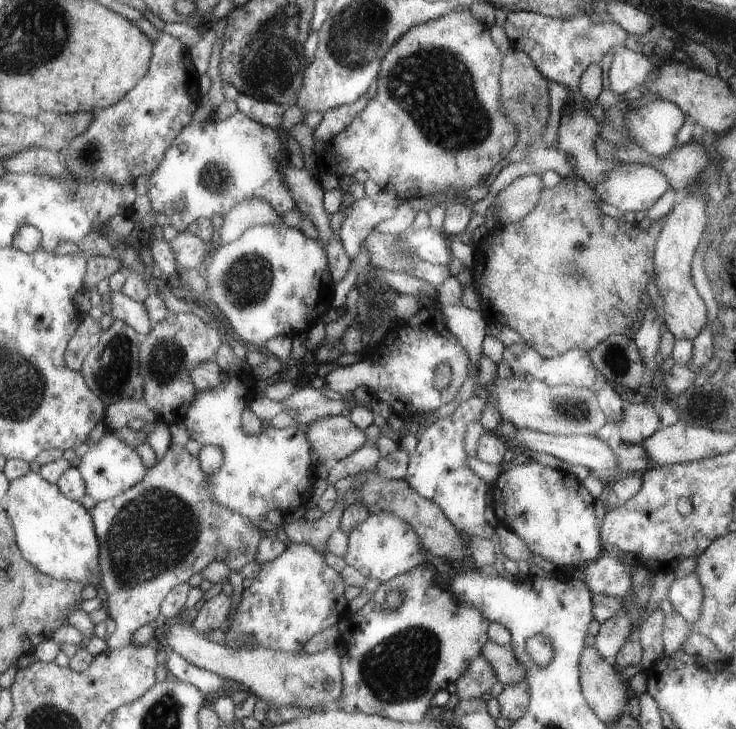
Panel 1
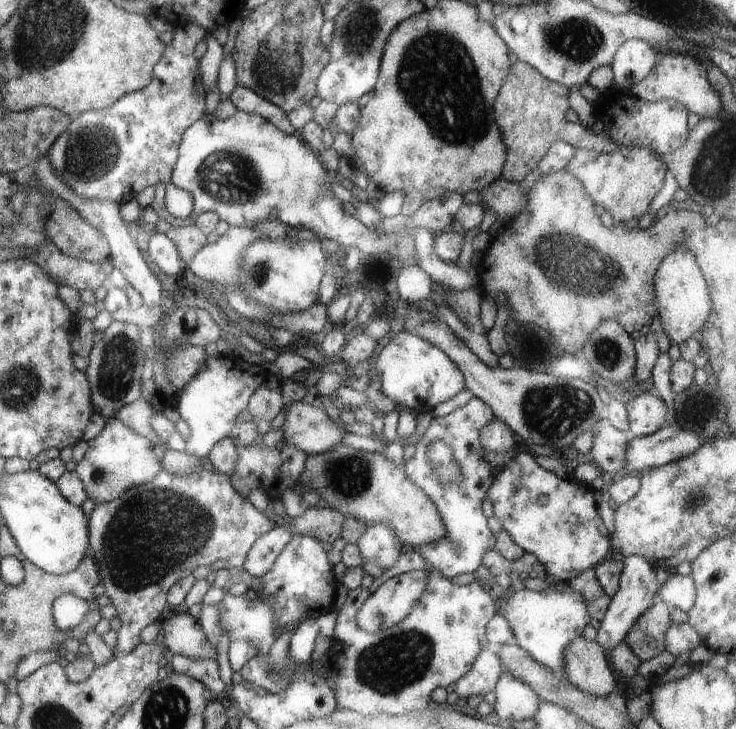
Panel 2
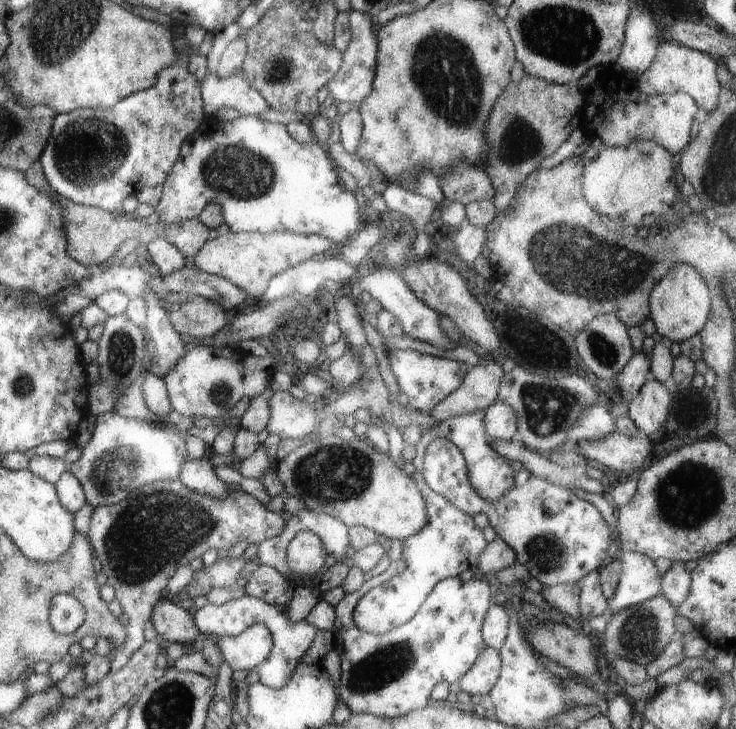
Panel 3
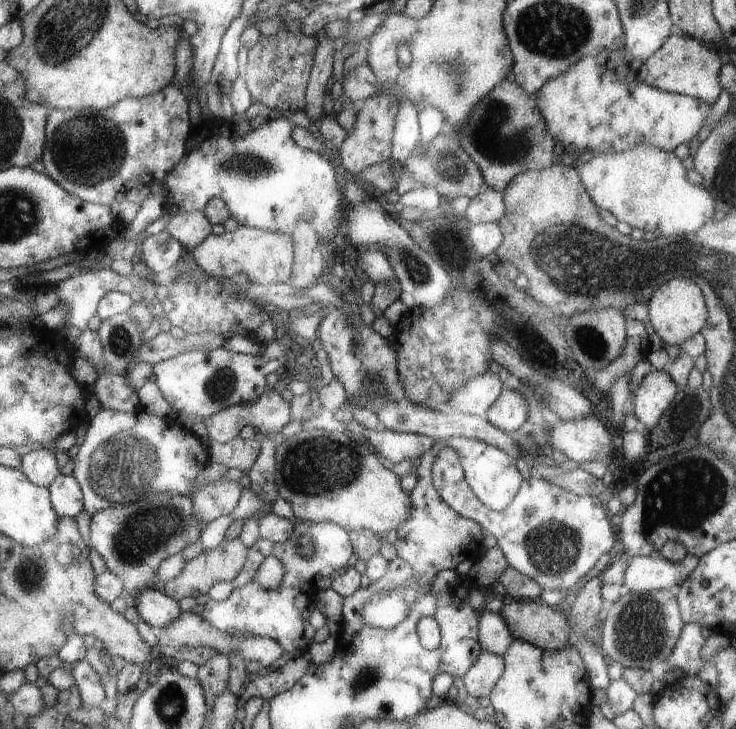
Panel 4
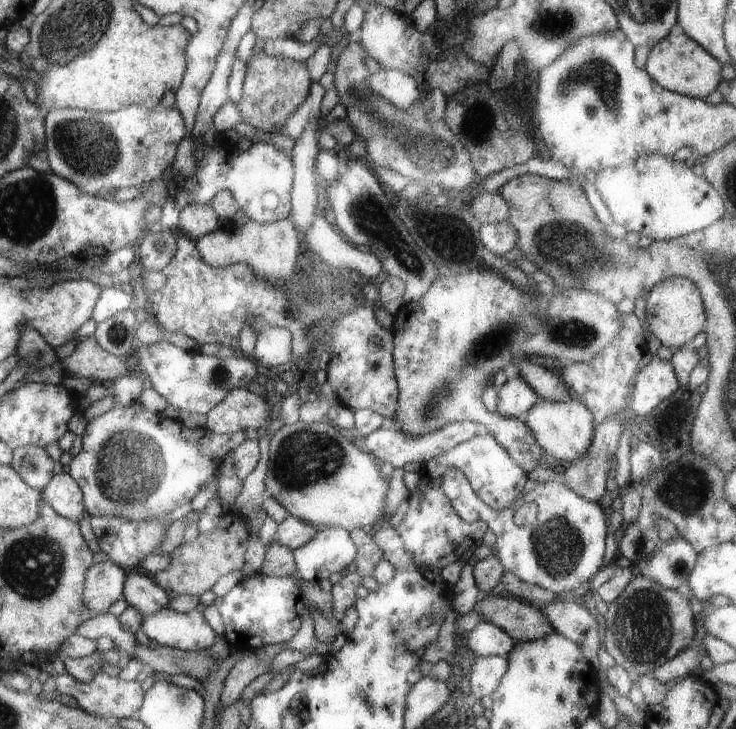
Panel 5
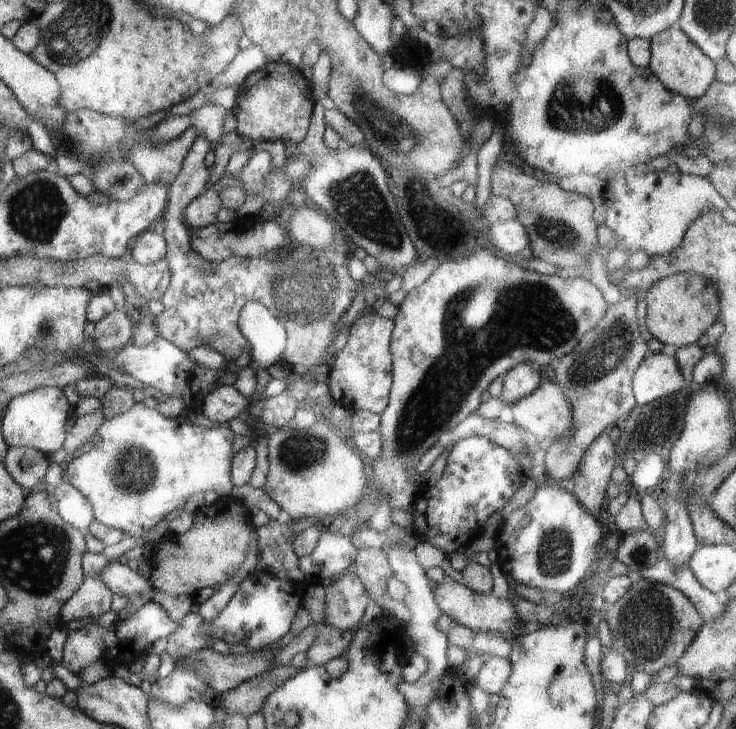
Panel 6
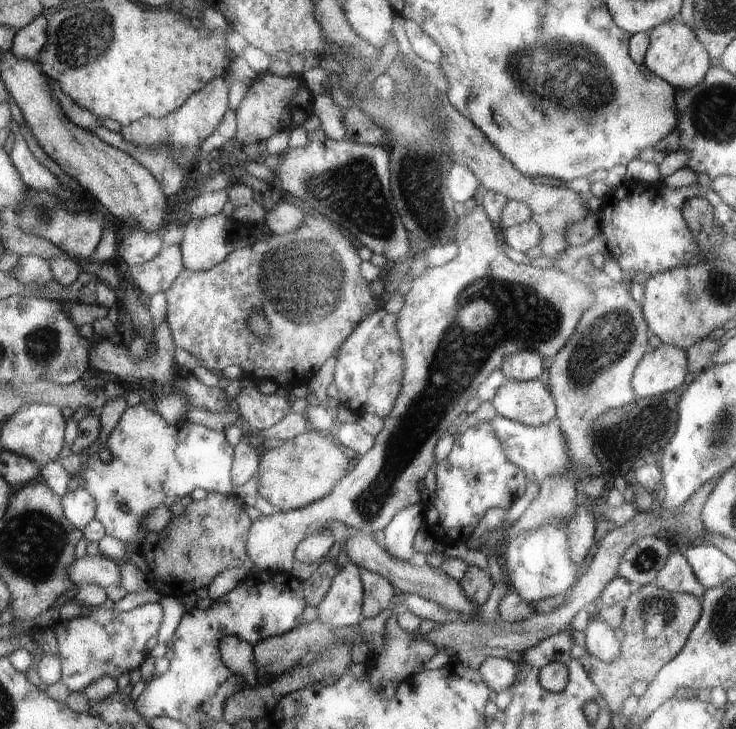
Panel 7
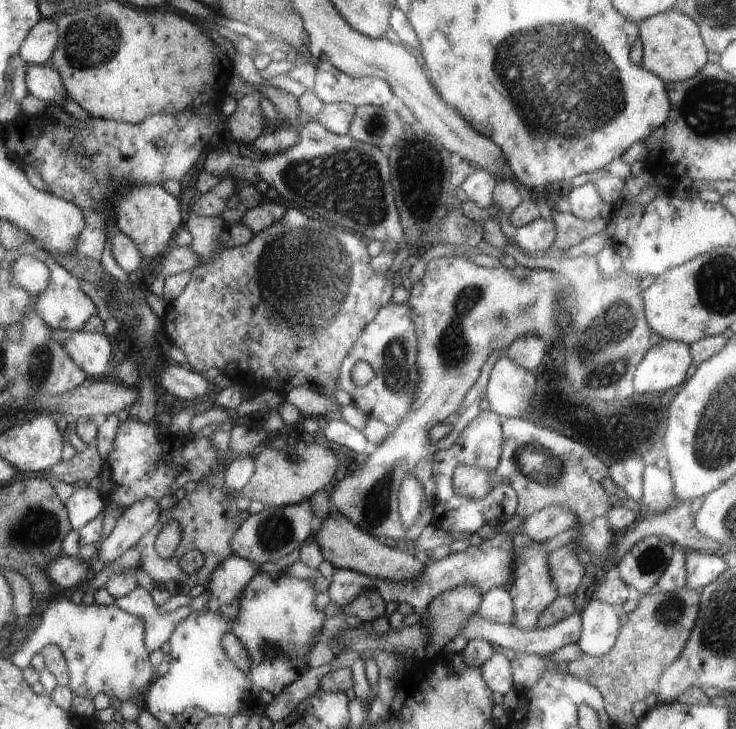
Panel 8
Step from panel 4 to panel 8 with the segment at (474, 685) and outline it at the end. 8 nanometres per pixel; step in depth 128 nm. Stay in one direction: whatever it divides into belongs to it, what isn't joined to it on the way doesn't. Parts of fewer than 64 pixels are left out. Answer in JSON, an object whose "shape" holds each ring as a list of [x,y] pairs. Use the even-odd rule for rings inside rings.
{"shape":[[[499,650],[491,654],[478,670],[489,691],[505,695],[512,688],[510,662]]]}

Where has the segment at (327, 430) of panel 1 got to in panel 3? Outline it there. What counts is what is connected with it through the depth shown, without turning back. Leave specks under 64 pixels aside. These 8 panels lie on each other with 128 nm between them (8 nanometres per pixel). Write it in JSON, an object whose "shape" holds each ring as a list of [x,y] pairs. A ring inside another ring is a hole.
{"shape":[[[273,391],[267,404],[269,410],[265,430],[268,433],[276,434],[281,440],[310,439],[318,433],[316,425],[319,421],[316,420],[312,405],[291,397],[287,391]]]}

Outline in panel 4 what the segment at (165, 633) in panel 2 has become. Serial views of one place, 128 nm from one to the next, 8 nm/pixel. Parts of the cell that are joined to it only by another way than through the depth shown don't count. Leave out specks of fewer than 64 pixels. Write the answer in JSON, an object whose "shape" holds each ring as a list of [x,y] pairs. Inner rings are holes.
{"shape":[[[145,587],[138,592],[134,600],[135,610],[140,620],[150,625],[155,631],[175,620],[180,612],[178,602],[163,594],[159,587]]]}

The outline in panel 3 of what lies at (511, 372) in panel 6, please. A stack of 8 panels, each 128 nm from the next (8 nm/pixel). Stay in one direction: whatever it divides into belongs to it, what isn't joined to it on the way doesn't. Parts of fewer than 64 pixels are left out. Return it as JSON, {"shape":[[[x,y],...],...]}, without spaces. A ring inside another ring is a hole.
{"shape":[[[495,401],[485,410],[482,418],[482,429],[487,440],[506,441],[516,431],[516,418],[513,409],[506,404]]]}

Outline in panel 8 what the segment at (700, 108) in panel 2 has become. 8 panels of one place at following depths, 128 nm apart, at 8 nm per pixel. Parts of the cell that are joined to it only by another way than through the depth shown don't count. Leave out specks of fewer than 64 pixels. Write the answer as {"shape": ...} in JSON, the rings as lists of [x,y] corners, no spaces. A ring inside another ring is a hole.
{"shape":[[[671,9],[643,20],[639,24],[639,40],[643,46],[641,67],[663,83],[677,83],[692,78],[707,63],[707,52],[697,24],[683,14],[671,12]]]}

